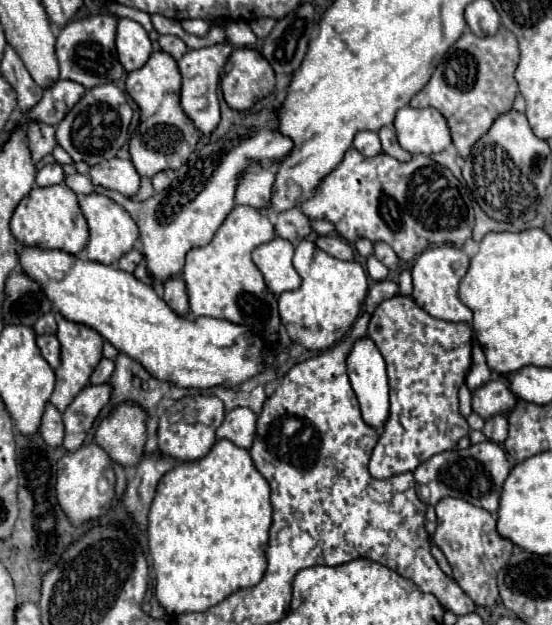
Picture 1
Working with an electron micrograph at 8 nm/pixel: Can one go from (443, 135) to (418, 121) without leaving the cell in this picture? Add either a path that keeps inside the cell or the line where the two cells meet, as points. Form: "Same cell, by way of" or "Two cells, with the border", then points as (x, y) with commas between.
Same cell, by way of (430, 125)

